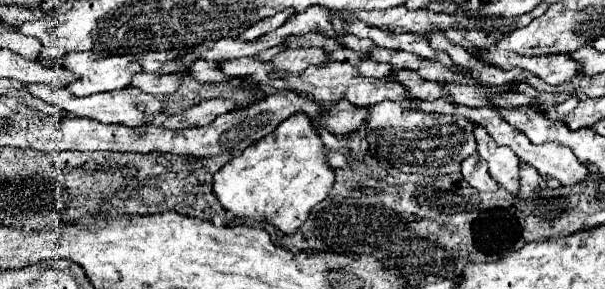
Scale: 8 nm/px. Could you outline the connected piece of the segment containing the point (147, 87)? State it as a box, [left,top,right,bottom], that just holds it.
[131,73,181,97]

